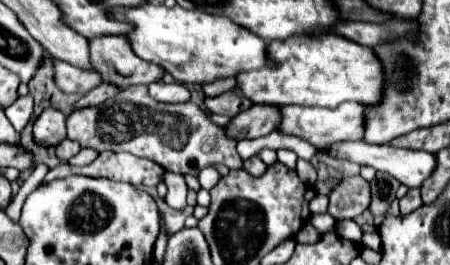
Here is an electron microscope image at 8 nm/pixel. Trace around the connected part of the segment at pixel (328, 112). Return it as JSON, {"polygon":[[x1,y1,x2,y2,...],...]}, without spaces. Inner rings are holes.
{"polygon":[[345,102,337,108,307,108,307,106,279,106,279,108,283,118,279,130,311,142,317,150,329,148,329,144,337,144,339,140,363,140,365,114,369,110,369,106,353,102]]}

